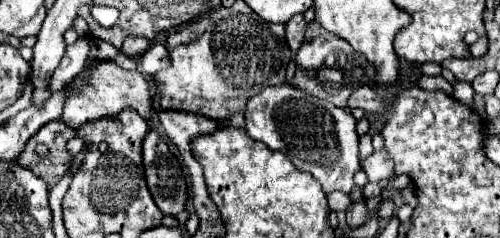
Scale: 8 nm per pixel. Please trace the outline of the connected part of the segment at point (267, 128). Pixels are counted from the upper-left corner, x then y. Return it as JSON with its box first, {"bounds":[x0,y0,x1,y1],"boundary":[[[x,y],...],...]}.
{"bounds":[245,84,361,194],"boundary":[[[281,84],[281,86],[269,86],[263,92],[259,92],[257,96],[253,96],[247,102],[245,120],[247,120],[245,130],[253,140],[267,144],[271,150],[283,152],[299,170],[303,170],[303,172],[309,170],[313,174],[313,178],[323,186],[325,194],[331,194],[335,190],[349,194],[353,190],[353,186],[355,186],[353,174],[361,168],[359,166],[359,136],[355,132],[357,120],[351,114],[347,114],[343,108],[337,108],[335,104],[329,104],[325,100],[311,98],[309,94],[301,92],[299,88],[295,88],[291,84]]]}

